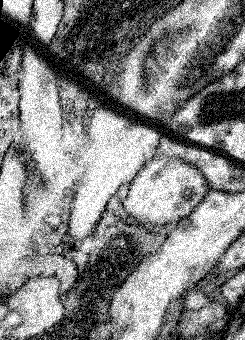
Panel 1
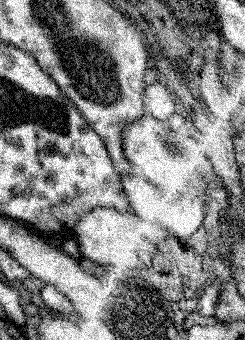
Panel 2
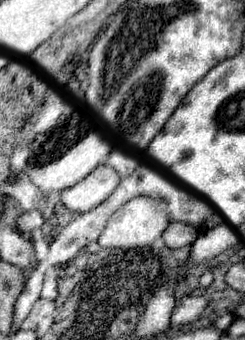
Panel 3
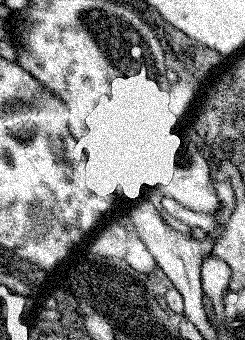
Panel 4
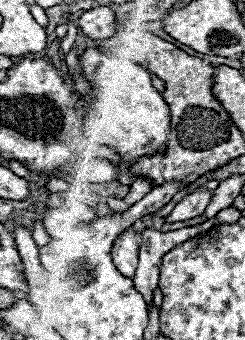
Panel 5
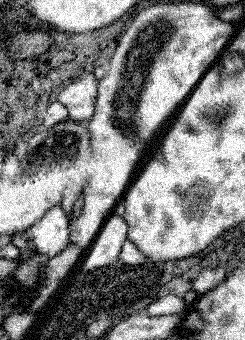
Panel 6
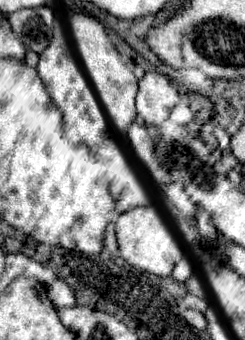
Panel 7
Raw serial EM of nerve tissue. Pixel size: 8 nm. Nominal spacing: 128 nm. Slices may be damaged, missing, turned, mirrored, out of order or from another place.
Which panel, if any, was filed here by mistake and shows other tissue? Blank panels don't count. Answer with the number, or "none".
5

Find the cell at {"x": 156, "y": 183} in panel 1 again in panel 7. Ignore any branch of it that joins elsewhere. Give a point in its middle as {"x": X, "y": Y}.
{"x": 147, "y": 240}

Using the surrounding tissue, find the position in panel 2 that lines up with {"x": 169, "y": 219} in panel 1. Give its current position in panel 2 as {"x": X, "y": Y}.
{"x": 96, "y": 254}

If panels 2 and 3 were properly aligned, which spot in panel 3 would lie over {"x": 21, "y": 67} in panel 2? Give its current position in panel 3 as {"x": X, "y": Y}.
{"x": 222, "y": 74}

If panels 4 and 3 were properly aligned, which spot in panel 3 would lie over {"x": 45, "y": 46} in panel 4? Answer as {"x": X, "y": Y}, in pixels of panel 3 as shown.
{"x": 203, "y": 44}

